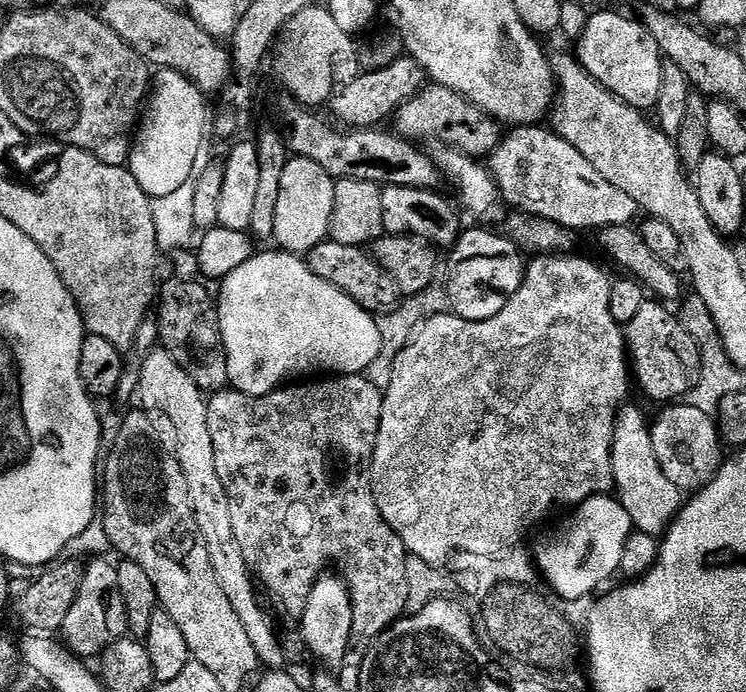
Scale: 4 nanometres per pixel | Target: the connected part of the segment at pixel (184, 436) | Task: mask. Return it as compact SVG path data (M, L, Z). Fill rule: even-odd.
M153 350L143 357L141 363L139 402L139 407L143 411L149 414L161 412L172 423L172 428L176 431L174 455L182 466L182 474L186 476L196 531L200 533L202 542L206 542L206 550L210 554L218 586L222 586L222 594L226 594L230 606L234 606L234 614L238 614L242 627L246 629L246 635L250 637L250 643L254 645L254 654L258 654L261 665L268 670L283 669L284 648L276 637L276 628L272 625L267 610L260 605L261 593L258 591L257 581L248 571L246 558L242 558L238 538L234 538L226 486L222 486L218 466L214 462L214 442L210 438L208 400L205 393L201 392L194 378L190 378L190 374L186 374L186 370L182 370L182 366L174 362L169 352Z

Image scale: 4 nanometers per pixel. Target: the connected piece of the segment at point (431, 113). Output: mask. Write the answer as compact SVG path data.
M425 86L410 102L406 102L394 117L394 131L405 140L422 142L429 140L435 146L452 148L473 158L487 158L499 146L502 139L502 125L490 114L474 106L462 94L449 88Z

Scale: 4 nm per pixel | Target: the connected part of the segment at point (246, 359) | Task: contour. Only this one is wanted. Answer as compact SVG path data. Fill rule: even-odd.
M257 251L219 285L220 333L224 339L222 347L228 355L231 387L242 394L265 396L293 378L311 377L308 376L311 372L336 376L367 373L370 362L374 362L380 353L380 325L377 317L362 310L354 298L330 286L330 282L322 282L322 278L310 271L299 255L273 251Z

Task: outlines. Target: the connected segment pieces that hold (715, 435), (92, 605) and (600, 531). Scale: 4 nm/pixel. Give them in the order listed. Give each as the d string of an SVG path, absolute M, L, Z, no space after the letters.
M672 402L659 410L661 412L657 414L656 421L654 418L650 424L658 466L662 466L662 474L666 474L666 478L670 478L670 482L674 482L674 486L678 486L681 493L695 494L701 488L705 488L720 473L722 441L717 421L711 415L702 413L685 402Z
M96 558L85 567L78 598L74 598L70 614L66 614L62 643L81 658L98 658L114 642L129 635L126 602L122 602L122 590L118 590L117 565L111 564L110 560Z
M611 495L591 496L586 502L576 505L568 525L557 536L549 538L536 548L534 563L541 576L564 600L576 600L591 596L613 575L620 571L622 550L626 538L632 533L630 514Z

